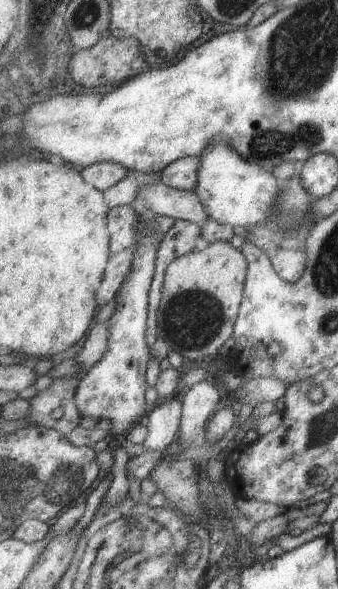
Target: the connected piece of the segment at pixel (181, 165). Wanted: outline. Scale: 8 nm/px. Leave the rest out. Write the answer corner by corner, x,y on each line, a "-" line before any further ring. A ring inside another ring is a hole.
180,157
161,170
161,178
159,180
170,188
192,191
196,183
198,166
200,166
198,158

